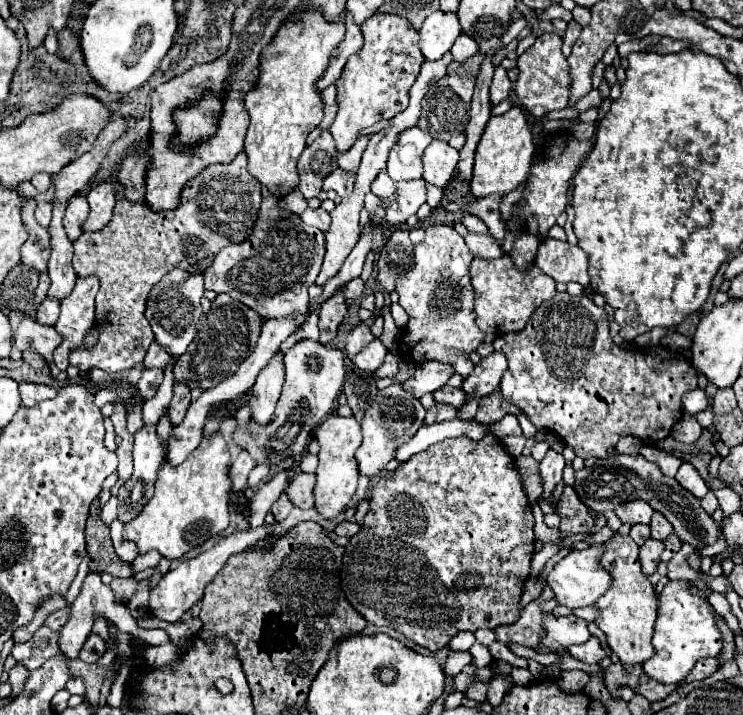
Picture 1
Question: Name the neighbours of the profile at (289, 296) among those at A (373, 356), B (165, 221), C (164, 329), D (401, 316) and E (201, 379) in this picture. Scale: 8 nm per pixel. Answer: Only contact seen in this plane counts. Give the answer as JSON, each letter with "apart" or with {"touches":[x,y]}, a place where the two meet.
{"A":"apart","B":{"touches":[241,241]},"C":{"touches":[204,281]},"D":"apart","E":{"touches":[240,302]}}

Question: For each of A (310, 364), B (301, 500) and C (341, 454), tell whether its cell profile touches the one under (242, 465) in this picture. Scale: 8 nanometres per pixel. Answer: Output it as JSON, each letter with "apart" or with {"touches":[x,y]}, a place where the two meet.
{"A":{"touches":[250,455]},"B":"apart","C":"apart"}

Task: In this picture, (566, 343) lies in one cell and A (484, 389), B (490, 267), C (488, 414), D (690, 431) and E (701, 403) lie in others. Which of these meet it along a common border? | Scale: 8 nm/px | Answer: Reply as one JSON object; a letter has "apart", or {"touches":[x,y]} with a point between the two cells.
{"A":{"touches":[507,366]},"B":{"touches":[529,318]},"C":{"touches":[509,401]},"D":{"touches":[675,423]},"E":{"touches":[683,395]}}

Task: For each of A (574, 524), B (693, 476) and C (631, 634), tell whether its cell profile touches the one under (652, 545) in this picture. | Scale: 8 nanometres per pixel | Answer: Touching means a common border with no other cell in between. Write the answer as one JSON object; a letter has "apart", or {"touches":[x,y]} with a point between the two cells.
{"A":"apart","B":"apart","C":{"touches":[640,563]}}

